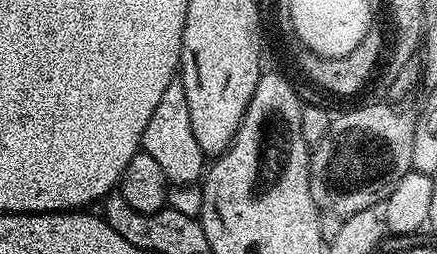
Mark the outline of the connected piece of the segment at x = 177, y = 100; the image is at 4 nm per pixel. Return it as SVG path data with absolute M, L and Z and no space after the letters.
M180 78L173 79L171 85L167 85L163 98L159 100L159 106L155 108L155 113L151 113L151 121L147 121L147 129L143 129L141 150L146 151L162 167L170 184L196 184L204 176L207 170L207 156L203 153L203 149L199 149L199 141L195 139L195 129L191 129L191 109L187 109L187 89L183 89Z

